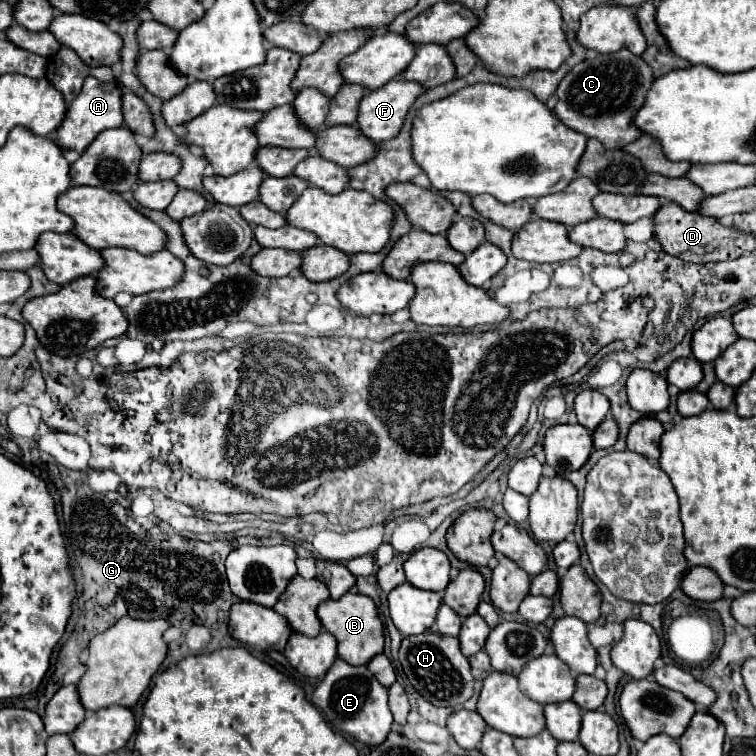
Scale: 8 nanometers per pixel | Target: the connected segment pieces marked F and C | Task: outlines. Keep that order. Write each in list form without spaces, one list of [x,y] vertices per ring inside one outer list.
[[[391,79],[387,85],[383,85],[381,89],[375,89],[371,91],[369,95],[363,97],[361,105],[359,105],[359,117],[357,117],[357,125],[359,129],[375,143],[381,143],[381,141],[387,141],[387,139],[393,139],[395,135],[399,135],[403,123],[405,123],[405,117],[411,109],[411,105],[417,101],[417,97],[421,97],[425,93],[423,85],[419,83],[413,83],[413,81],[407,81],[407,79]]]
[[[617,51],[615,55],[597,53],[575,65],[565,75],[559,83],[559,101],[553,111],[563,123],[567,123],[567,127],[599,139],[607,149],[623,149],[627,143],[633,143],[643,135],[633,119],[637,107],[643,107],[653,81],[651,67],[647,67],[639,55],[631,55],[631,51]]]

